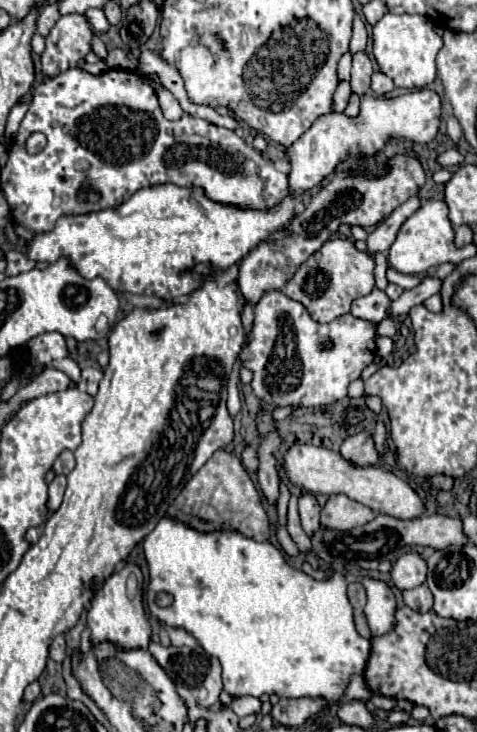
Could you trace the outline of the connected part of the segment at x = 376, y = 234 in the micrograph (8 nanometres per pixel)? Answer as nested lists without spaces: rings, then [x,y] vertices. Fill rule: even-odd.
[[[412,196],[412,198],[406,200],[402,206],[398,206],[386,220],[382,220],[380,224],[376,224],[374,230],[370,230],[368,240],[366,240],[368,252],[370,252],[370,254],[388,252],[390,244],[396,240],[396,234],[398,234],[402,222],[404,222],[410,214],[414,214],[418,208],[420,208],[420,200],[418,200],[416,196]]]

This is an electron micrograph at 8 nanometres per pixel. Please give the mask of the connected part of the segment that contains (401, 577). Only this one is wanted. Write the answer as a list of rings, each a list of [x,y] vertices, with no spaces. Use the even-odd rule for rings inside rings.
[[[418,552],[402,554],[390,570],[392,582],[400,590],[410,590],[426,582],[426,560]]]

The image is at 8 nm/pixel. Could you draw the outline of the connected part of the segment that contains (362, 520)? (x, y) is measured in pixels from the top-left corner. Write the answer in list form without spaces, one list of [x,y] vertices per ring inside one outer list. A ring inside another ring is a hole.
[[[344,494],[330,496],[320,512],[320,524],[340,532],[350,532],[362,524],[368,524],[370,520],[374,520],[374,512]]]

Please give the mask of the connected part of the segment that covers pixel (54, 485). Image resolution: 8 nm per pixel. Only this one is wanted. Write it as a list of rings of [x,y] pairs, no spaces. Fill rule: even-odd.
[[[56,476],[48,486],[48,500],[46,500],[48,512],[56,512],[60,508],[64,490],[66,490],[66,476]]]

